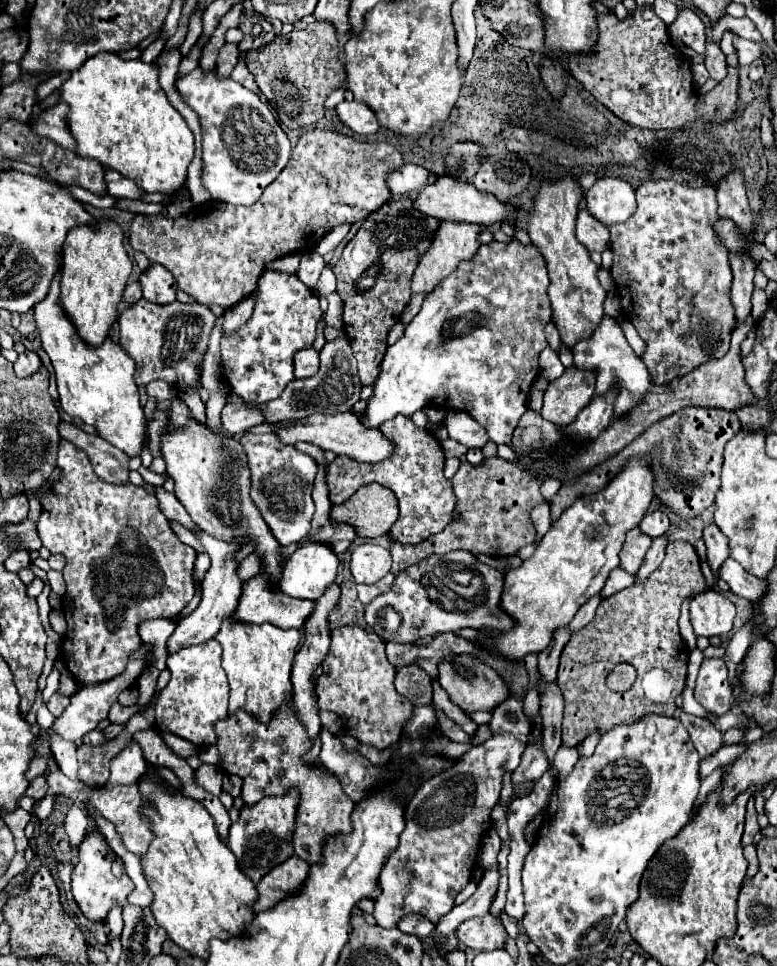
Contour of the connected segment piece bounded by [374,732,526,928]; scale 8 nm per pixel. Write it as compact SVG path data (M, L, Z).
M496 732L486 742L472 746L460 760L454 762L454 766L436 774L434 778L430 778L418 788L418 792L412 796L412 800L406 806L406 814L404 814L406 828L400 834L398 850L390 854L380 874L382 894L374 902L374 918L378 926L394 928L396 922L410 912L428 918L432 924L438 924L438 918L442 918L442 914L448 914L452 910L456 894L470 882L470 872L478 860L480 840L484 832L492 826L490 810L500 798L502 774L516 770L524 748L526 744L520 742L514 734Z

